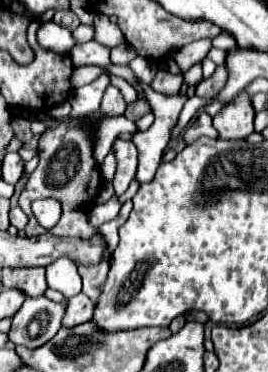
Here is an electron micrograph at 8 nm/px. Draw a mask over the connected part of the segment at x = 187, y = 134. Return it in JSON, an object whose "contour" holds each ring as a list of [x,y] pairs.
{"contour":[[[200,112],[198,118],[184,130],[184,140],[186,140],[186,144],[192,144],[192,142],[198,140],[200,136],[218,138],[218,132],[214,132],[214,126],[212,126],[212,116],[206,114],[206,112]]]}

